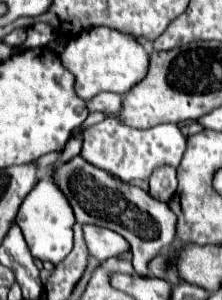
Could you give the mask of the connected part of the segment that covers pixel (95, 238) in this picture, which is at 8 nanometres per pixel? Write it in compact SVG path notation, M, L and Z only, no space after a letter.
M84 225L84 239L90 249L90 255L94 255L100 261L106 261L110 257L120 257L130 251L128 241L124 241L122 235L108 231L104 227Z

